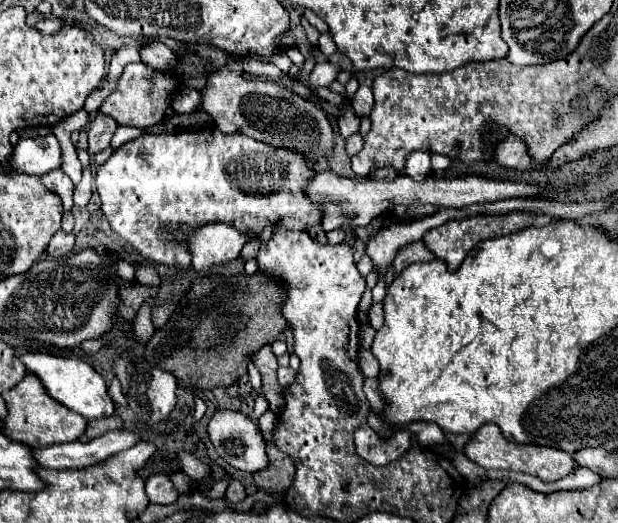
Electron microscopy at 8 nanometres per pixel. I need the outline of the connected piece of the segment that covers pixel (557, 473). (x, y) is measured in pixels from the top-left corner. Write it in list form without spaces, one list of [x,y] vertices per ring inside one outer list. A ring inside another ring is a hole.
[[[486,424],[482,426],[466,444],[464,454],[476,462],[478,466],[482,466],[484,470],[512,470],[512,472],[526,472],[532,476],[538,476],[544,482],[556,482],[564,476],[568,476],[570,472],[574,472],[576,464],[574,464],[574,456],[558,450],[558,448],[550,448],[550,446],[520,446],[514,442],[508,442],[506,438],[502,438],[502,432],[496,424]]]

